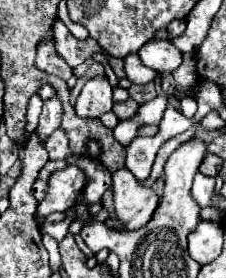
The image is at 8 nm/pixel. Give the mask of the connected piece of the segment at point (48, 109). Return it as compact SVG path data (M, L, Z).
M53 95L51 99L47 99L43 103L43 111L41 111L41 117L39 117L39 125L37 125L37 131L43 139L47 139L59 125L61 125L61 117L63 117L63 105L59 101L57 95Z

